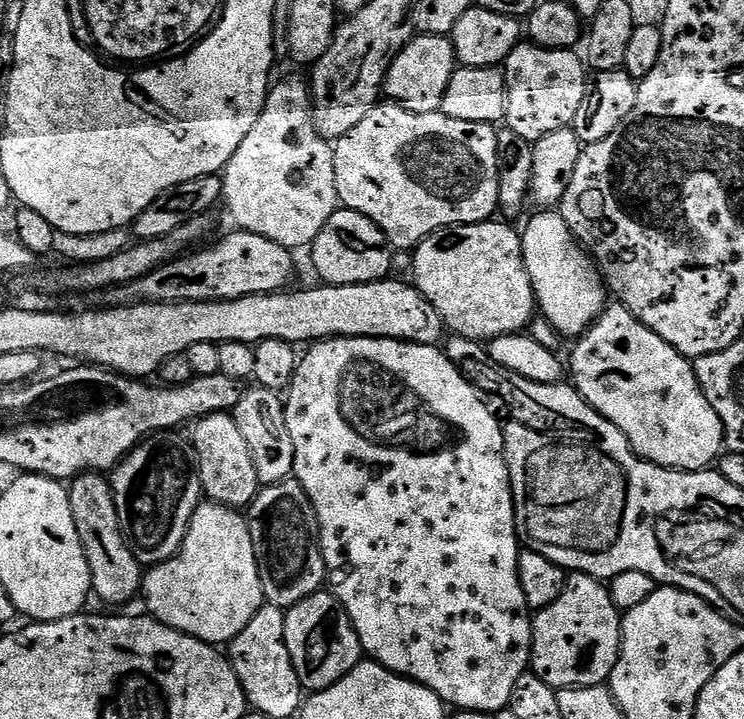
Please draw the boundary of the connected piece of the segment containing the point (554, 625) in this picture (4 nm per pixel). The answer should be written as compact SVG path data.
M569 575L558 602L535 613L531 671L557 690L601 687L620 660L621 619L622 613L614 606L605 581L592 576Z

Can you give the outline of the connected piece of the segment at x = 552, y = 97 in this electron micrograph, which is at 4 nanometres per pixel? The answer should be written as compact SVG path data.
M521 42L504 59L502 71L506 86L506 127L530 141L546 138L554 130L575 125L578 106L588 89L586 64L579 51L570 48L544 48Z

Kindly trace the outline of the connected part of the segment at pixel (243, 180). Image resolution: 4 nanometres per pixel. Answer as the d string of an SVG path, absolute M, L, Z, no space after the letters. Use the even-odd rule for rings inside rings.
M284 80L281 84L273 83L268 93L268 100L264 104L264 112L258 118L258 122L254 122L250 134L246 134L246 138L242 138L242 146L238 146L234 158L230 158L230 162L225 166L222 173L224 181L222 200L225 205L228 203L228 212L236 219L235 227L246 232L258 234L262 238L270 238L270 242L278 242L289 250L297 250L296 248L307 249L312 241L318 238L322 226L326 226L326 222L338 207L336 179L334 178L334 148L316 129L316 121L312 118L311 107L312 94L309 85L305 81L304 84L300 80Z

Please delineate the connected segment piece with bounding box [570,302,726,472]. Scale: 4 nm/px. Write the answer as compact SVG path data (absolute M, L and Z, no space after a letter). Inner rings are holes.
M619 302L605 307L604 313L598 317L595 324L583 336L575 341L575 344L576 349L572 352L572 368L570 364L570 376L573 376L571 379L574 381L576 391L599 416L604 416L614 426L618 426L618 430L622 430L629 446L641 460L648 460L652 464L658 465L659 468L674 468L677 472L703 472L709 466L717 463L718 457L726 444L724 427L718 418L718 414L714 414L714 406L710 406L706 394L701 390L700 383L696 380L696 369L689 357L684 356L677 348L670 346L662 338L658 338L658 334L654 334L642 322L638 322L638 318L634 318L634 314L630 314L630 310L626 310L624 305Z

